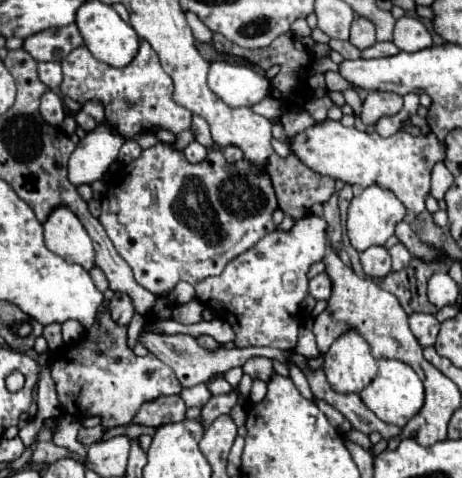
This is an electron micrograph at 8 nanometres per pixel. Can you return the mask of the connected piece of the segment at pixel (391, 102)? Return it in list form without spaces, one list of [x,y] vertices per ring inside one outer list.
[[[372,91],[362,103],[362,113],[360,119],[364,125],[376,125],[378,119],[382,117],[392,117],[398,113],[398,95],[396,93],[382,93],[382,91]]]

